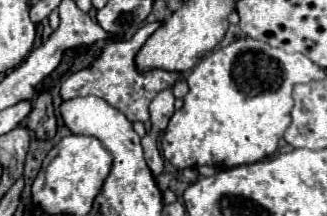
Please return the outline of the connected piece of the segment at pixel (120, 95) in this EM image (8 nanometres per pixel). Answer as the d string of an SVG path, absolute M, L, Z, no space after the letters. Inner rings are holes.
M160 21L154 23L146 23L142 25L134 37L130 39L110 39L106 41L106 45L102 47L100 55L90 63L90 67L76 71L74 75L70 75L60 89L60 97L64 101L80 97L80 95L96 95L106 99L110 105L114 105L116 109L120 109L132 123L134 121L142 121L146 123L148 117L148 105L150 101L156 97L158 91L162 89L172 89L174 83L182 77L182 73L178 71L164 71L164 69L150 69L150 71L140 71L136 67L136 53L140 51L140 47L146 43L146 39L160 27Z

